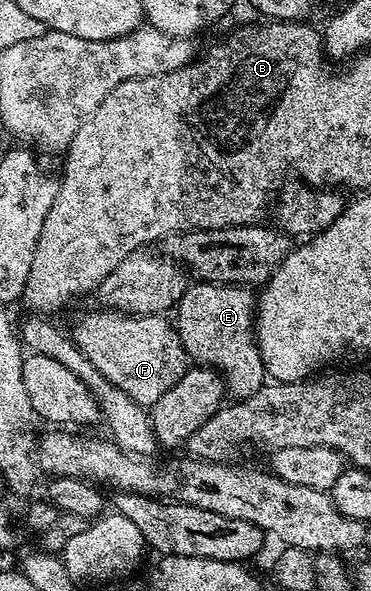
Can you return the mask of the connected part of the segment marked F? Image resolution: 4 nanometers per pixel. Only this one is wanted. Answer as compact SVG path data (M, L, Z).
M101 307L97 309L98 313L85 313L77 322L73 325L73 332L71 332L71 338L74 344L77 345L78 350L91 361L92 366L100 372L101 375L105 375L106 379L119 388L120 391L125 391L135 403L144 407L152 407L152 405L159 400L163 394L167 391L171 391L171 387L175 387L175 383L179 383L179 379L185 373L187 368L187 354L185 348L181 345L181 342L177 340L177 330L172 320L167 320L164 316L133 316L130 313L118 312L115 308Z

